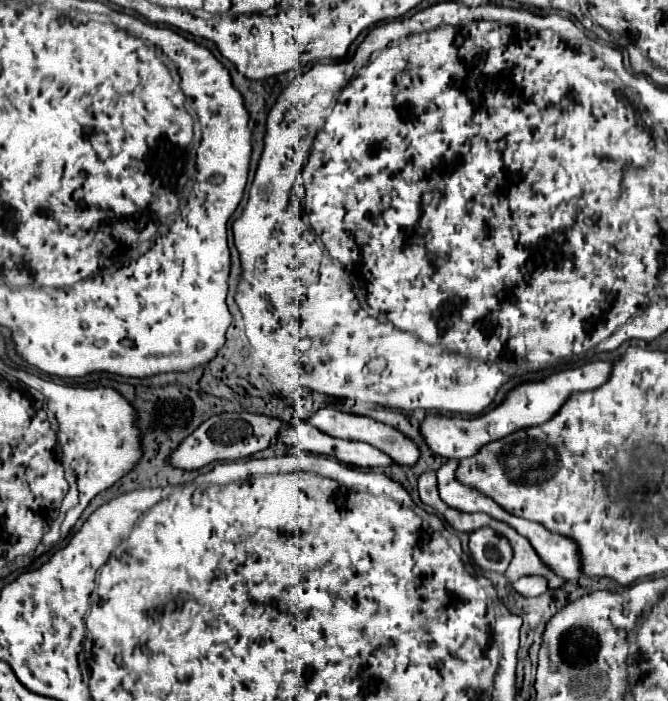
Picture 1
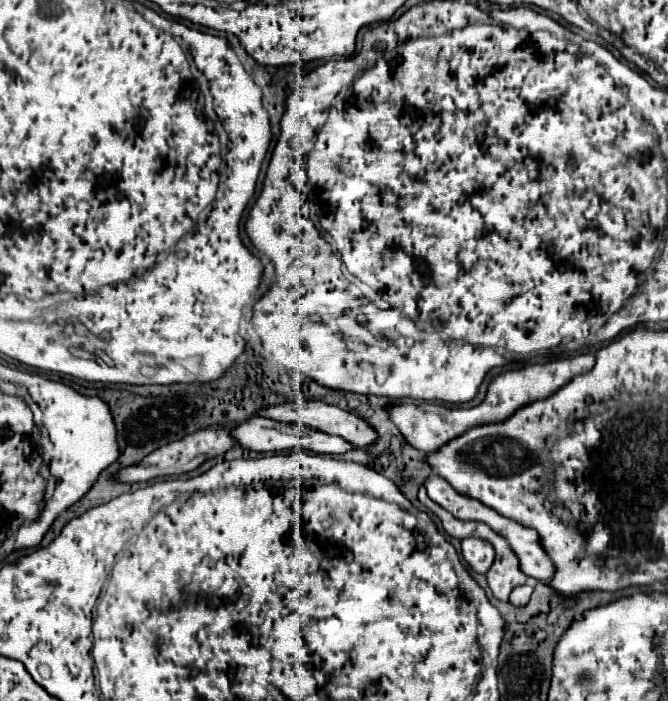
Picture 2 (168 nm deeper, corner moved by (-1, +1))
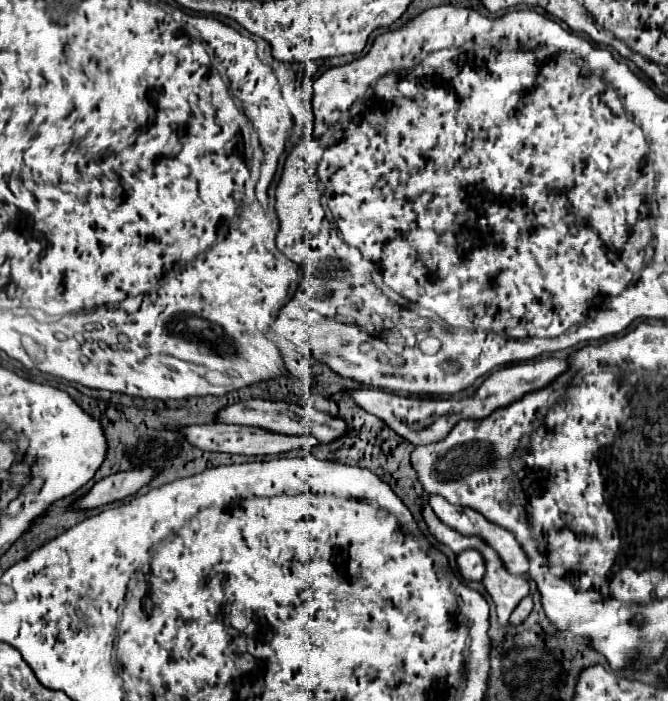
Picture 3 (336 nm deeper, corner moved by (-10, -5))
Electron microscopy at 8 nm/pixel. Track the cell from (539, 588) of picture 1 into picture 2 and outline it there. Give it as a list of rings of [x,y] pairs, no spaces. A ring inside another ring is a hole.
[[[519,585],[519,587],[515,587],[515,589],[511,591],[509,601],[511,601],[513,605],[517,605],[517,607],[527,605],[527,603],[529,603],[529,599],[531,599],[531,593],[533,593],[533,589],[531,589],[531,587],[527,587],[527,585]]]

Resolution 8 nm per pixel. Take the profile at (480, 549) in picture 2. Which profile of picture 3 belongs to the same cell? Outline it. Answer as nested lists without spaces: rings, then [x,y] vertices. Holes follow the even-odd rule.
[[[468,549],[456,557],[456,565],[460,575],[466,581],[482,581],[484,577],[484,559],[480,559],[480,553],[474,549]]]

